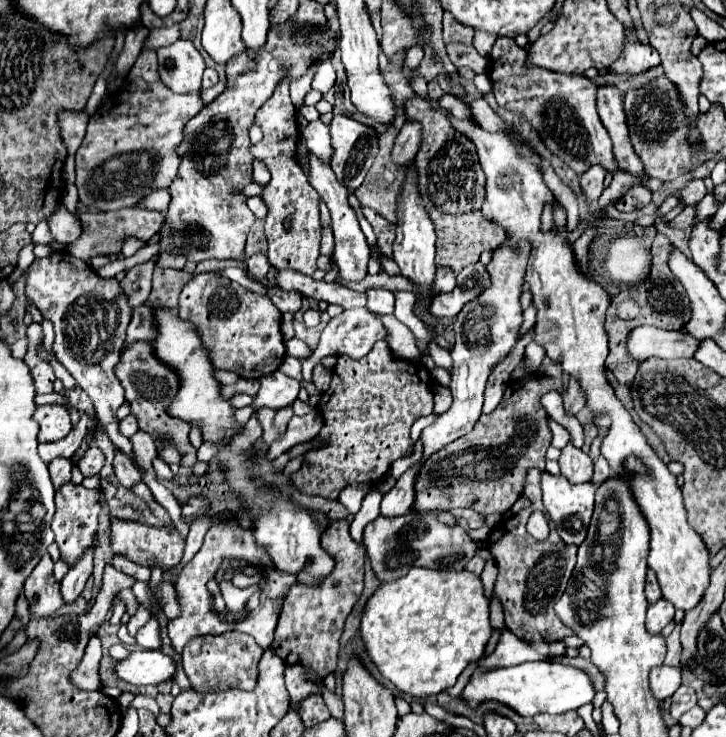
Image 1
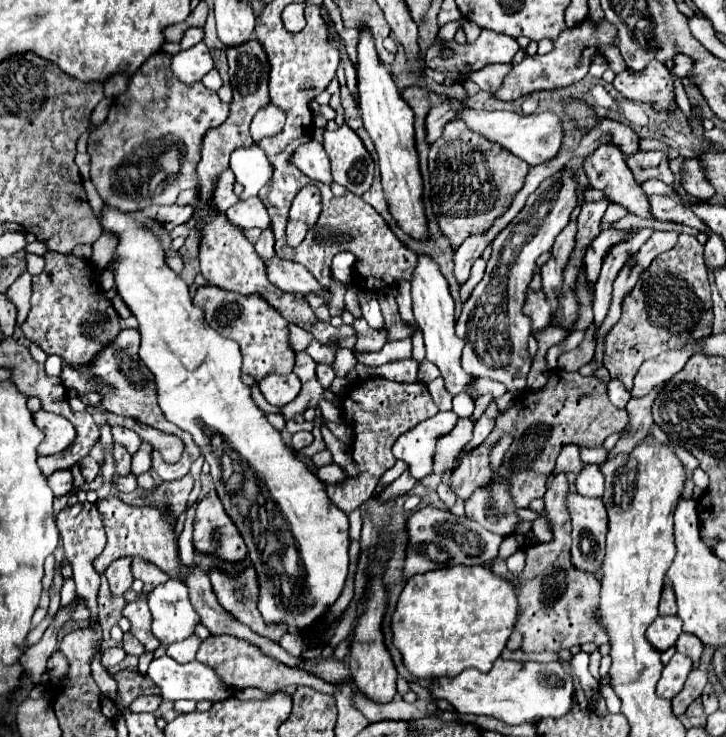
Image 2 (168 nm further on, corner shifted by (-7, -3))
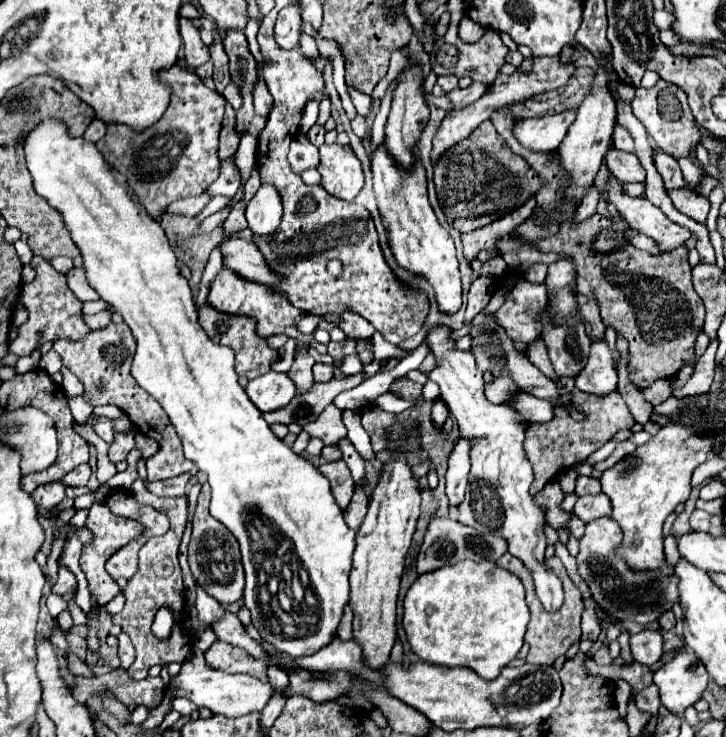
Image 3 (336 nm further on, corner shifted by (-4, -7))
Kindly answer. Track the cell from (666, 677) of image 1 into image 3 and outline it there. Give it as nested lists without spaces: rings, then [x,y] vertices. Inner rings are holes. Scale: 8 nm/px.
[[[683,651],[671,663],[659,667],[653,681],[661,691],[661,703],[671,713],[683,717],[685,709],[703,697],[709,685],[709,673],[693,651]]]

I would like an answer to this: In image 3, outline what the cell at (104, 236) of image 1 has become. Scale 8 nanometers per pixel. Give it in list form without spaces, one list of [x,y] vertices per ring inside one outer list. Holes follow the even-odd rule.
[[[201,193],[197,197],[187,197],[187,199],[179,199],[173,205],[169,205],[167,213],[175,213],[175,215],[187,215],[187,217],[195,217],[201,213],[201,209],[211,201],[209,193]]]

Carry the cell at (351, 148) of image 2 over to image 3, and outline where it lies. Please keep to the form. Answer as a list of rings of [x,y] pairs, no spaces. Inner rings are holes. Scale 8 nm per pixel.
[[[321,145],[319,147],[319,175],[323,189],[343,201],[353,201],[355,195],[363,189],[363,171],[361,163],[349,147]]]

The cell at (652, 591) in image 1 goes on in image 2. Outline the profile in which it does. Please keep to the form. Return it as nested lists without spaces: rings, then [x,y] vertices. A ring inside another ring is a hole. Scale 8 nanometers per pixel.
[[[666,583],[660,599],[660,615],[674,615],[676,613],[676,599],[672,597],[672,587]]]

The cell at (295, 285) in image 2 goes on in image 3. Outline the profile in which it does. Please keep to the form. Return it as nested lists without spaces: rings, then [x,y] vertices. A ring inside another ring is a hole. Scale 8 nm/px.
[[[229,237],[219,245],[219,251],[223,255],[223,265],[245,281],[259,285],[273,285],[273,281],[281,281],[281,277],[265,265],[265,259],[251,241]]]

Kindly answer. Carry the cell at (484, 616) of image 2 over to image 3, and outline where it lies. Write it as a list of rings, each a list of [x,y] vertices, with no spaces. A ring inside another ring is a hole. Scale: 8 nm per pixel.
[[[459,561],[457,565],[445,565],[445,567],[441,567],[441,569],[429,571],[429,573],[425,573],[425,575],[421,575],[421,577],[411,585],[411,589],[409,589],[407,595],[405,595],[403,627],[405,627],[405,633],[407,633],[407,639],[409,639],[411,649],[413,649],[423,661],[437,663],[437,665],[445,665],[445,667],[469,667],[469,669],[473,669],[479,677],[485,677],[485,679],[497,677],[497,673],[499,673],[511,659],[515,659],[515,655],[519,653],[519,649],[521,649],[521,645],[523,645],[523,635],[525,635],[525,631],[527,631],[527,623],[529,623],[529,607],[527,607],[527,601],[525,601],[525,587],[523,587],[521,579],[517,579],[517,577],[515,577],[511,571],[507,571],[507,569],[497,567],[493,561],[481,561],[481,563],[475,563],[475,561]]]

